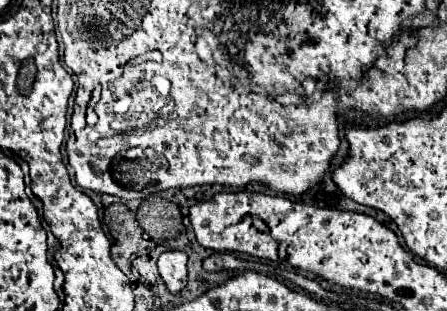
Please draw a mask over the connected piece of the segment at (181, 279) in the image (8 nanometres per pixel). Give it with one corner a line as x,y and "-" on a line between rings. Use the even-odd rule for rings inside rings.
181,250
163,252
157,260
159,274
167,286
169,292
177,294
187,284
187,254

